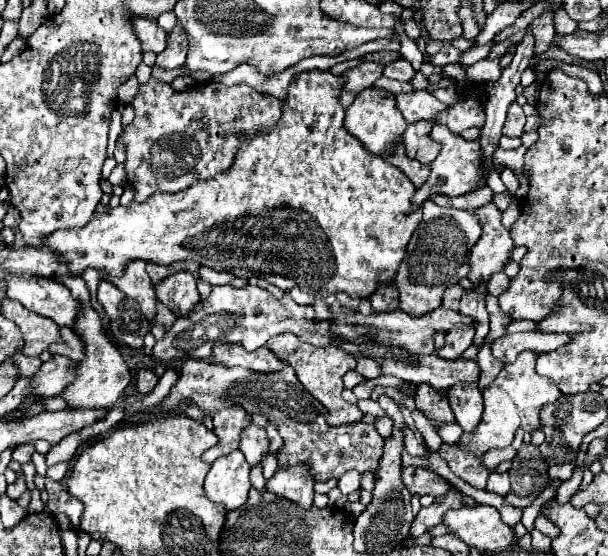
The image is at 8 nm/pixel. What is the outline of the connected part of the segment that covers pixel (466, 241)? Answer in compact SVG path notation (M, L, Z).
M432 201L422 205L422 221L412 233L406 247L406 257L396 273L396 287L400 291L400 309L408 315L422 317L440 307L444 291L466 277L470 249L478 241L482 229L474 213L458 211L454 207L438 207Z

